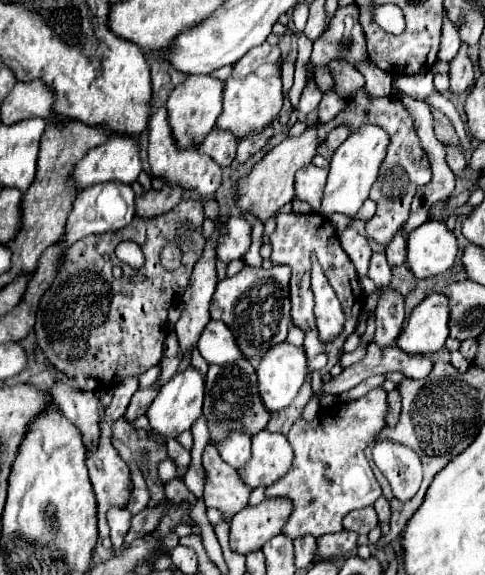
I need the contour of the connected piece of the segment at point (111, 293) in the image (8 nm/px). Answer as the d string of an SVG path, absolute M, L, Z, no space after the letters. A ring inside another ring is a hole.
M184 199L170 213L164 213L158 217L134 217L134 221L130 225L126 225L126 229L120 229L118 233L102 233L102 235L92 235L92 237L84 237L82 241L76 241L64 255L64 267L60 271L60 277L56 277L56 281L52 283L48 293L44 293L44 297L42 297L36 325L34 325L36 341L42 349L42 353L48 357L48 361L56 369L66 373L74 381L78 381L80 389L84 389L84 391L112 389L126 377L140 375L140 373L148 371L152 365L156 365L162 357L162 345L168 335L166 311L172 305L178 305L178 297L182 297L182 293L186 291L186 285L190 281L194 261L200 257L202 247L204 247L202 223L204 223L202 201ZM182 221L192 221L198 225L198 243L196 241L188 243L190 249L184 253L184 261L182 261L180 269L164 271L158 263L158 253L160 253L164 241L176 233L178 225ZM126 239L144 245L144 255L146 255L144 269L134 271L132 267L128 267L126 263L116 259L114 249L120 241L126 241ZM116 265L122 267L122 271L124 271L122 279L114 279L114 275L112 275L112 269ZM136 273L146 279L134 281L132 275L136 275Z

